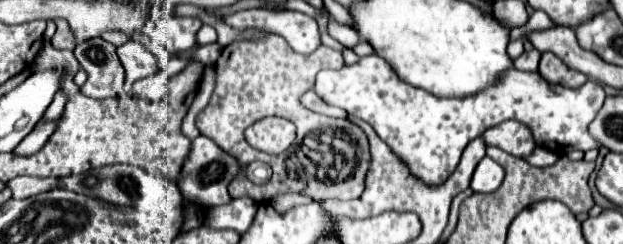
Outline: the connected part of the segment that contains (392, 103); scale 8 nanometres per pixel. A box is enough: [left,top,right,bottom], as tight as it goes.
[316,55,604,185]

